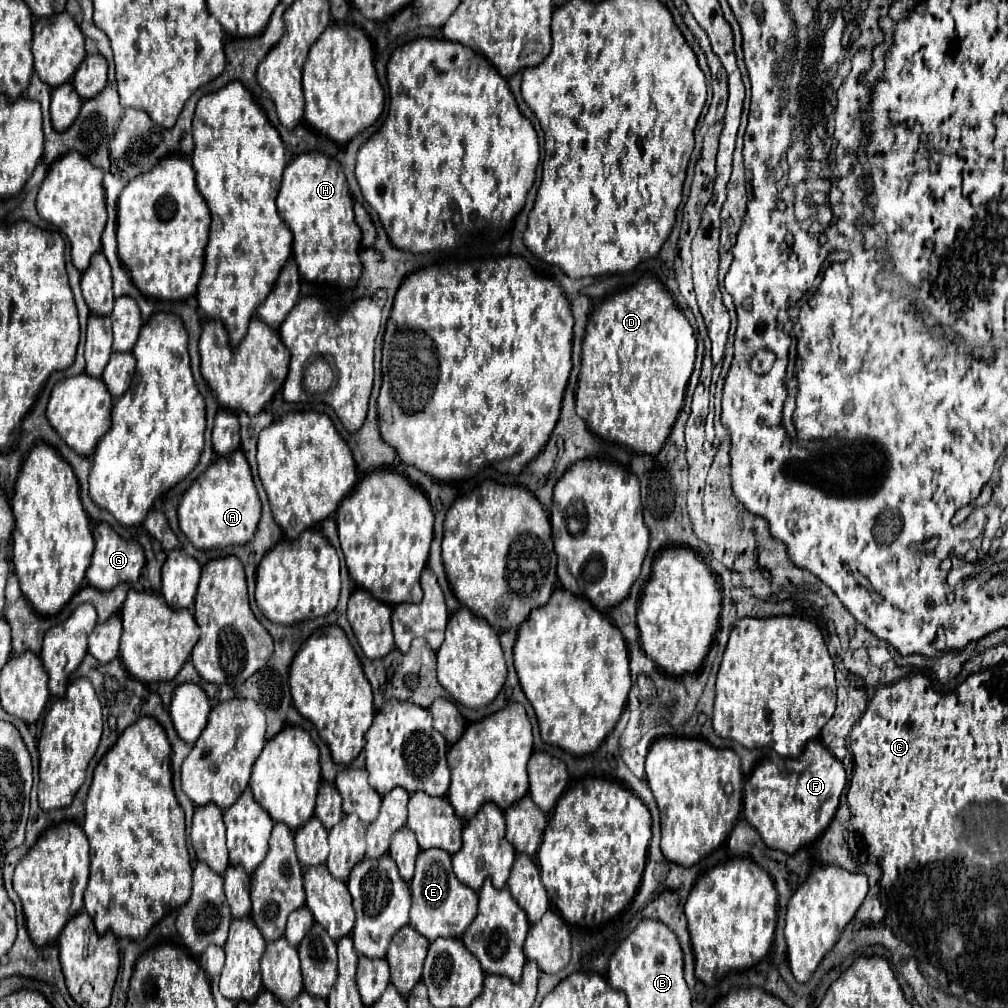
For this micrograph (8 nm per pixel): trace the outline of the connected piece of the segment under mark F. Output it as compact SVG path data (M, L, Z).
M811 740L799 758L783 758L777 752L771 752L755 766L743 790L743 814L769 848L797 852L823 834L835 816L843 788L843 764L839 764L819 740Z

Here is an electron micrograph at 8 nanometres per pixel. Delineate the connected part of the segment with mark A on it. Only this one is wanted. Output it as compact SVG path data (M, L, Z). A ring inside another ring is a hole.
M241 450L219 456L199 478L185 490L179 502L179 528L199 550L247 544L261 518L261 500L251 476L249 462Z

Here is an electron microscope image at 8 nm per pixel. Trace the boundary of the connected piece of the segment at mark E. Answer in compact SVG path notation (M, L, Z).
M421 850L411 880L411 926L429 942L437 938L461 938L477 914L477 892L457 880L451 868L451 854L445 850Z

